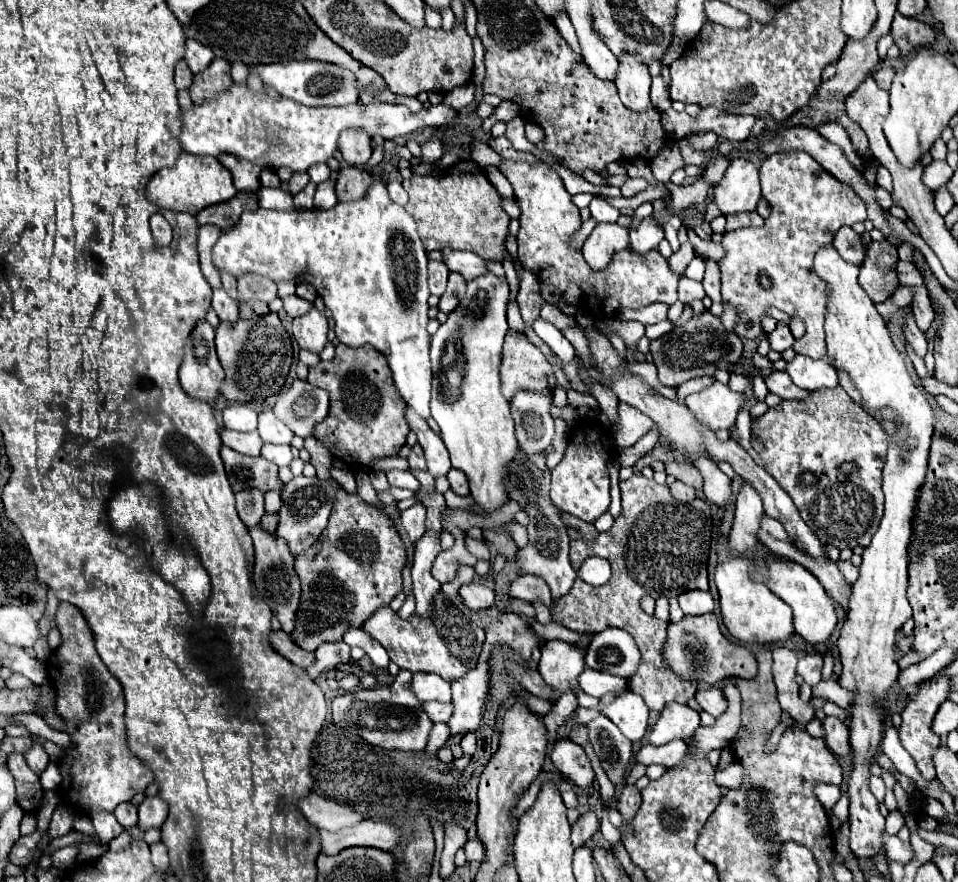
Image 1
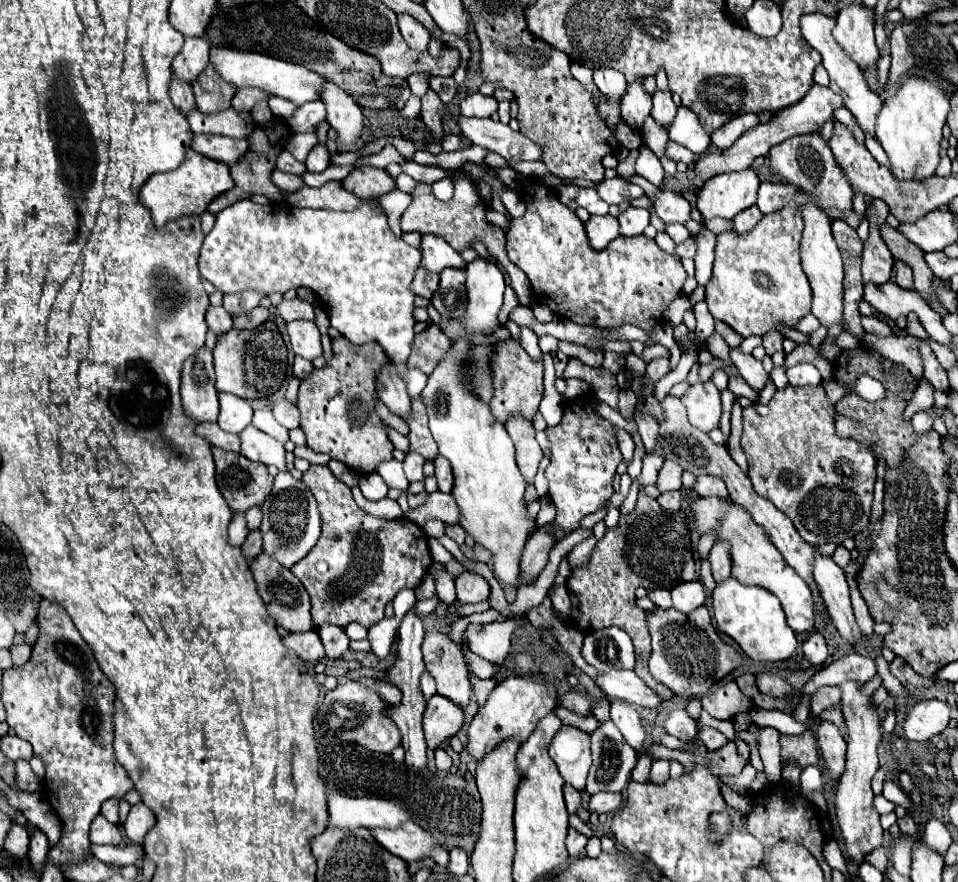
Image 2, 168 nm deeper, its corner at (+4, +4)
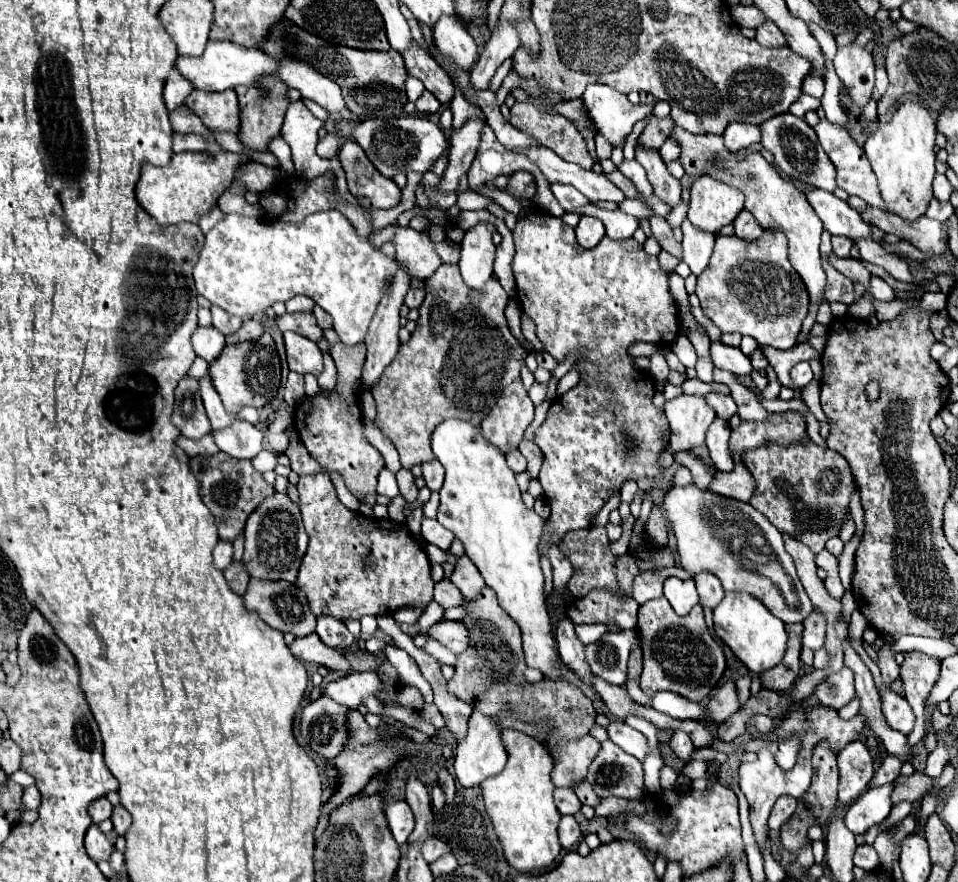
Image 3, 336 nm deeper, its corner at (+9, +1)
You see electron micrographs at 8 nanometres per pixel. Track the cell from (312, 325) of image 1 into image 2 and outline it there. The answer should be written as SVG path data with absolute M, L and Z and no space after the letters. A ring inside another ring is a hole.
M293 320L287 324L287 332L291 338L293 352L309 362L323 354L321 350L321 334L315 322L309 320Z

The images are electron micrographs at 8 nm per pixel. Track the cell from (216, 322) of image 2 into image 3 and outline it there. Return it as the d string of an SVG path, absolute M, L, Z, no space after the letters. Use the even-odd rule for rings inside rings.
M210 325L210 327L198 327L194 331L192 345L194 345L196 355L200 355L208 363L212 363L224 349L226 341L224 341L224 335L214 325Z

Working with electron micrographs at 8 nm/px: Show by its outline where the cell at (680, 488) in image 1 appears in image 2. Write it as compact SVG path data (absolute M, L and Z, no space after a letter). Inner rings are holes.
M677 490L677 492L665 492L665 494L661 494L661 496L657 498L659 506L661 506L663 510L669 510L669 512L679 512L681 500L683 500L683 496L681 496L679 490Z

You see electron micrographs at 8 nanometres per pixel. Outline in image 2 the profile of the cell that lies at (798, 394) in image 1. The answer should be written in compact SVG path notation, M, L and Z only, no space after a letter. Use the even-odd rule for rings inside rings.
M731 348L729 358L753 390L763 390L765 382L769 380L769 374L763 370L759 360L755 360L751 354L743 354L739 348Z

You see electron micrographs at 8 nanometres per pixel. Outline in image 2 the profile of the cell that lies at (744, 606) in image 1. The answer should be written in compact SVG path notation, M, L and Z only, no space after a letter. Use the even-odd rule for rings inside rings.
M727 578L713 592L713 614L717 628L731 636L739 648L755 662L787 660L797 648L795 632L789 628L777 596L765 588L743 586L735 578Z

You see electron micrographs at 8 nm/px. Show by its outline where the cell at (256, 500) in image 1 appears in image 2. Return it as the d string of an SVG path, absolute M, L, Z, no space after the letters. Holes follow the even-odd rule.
M237 514L233 516L231 524L229 524L229 544L231 546L241 546L247 538L247 524L245 524L245 514Z

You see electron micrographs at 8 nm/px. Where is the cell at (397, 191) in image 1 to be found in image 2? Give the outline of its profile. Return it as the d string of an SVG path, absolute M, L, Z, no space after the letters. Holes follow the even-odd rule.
M393 190L391 194L381 196L379 202L381 202L381 206L383 206L385 212L387 212L391 230L393 230L395 234L403 234L401 228L399 228L399 218L401 218L401 214L405 212L405 208L411 204L411 196L405 194L405 192L401 192L401 190Z

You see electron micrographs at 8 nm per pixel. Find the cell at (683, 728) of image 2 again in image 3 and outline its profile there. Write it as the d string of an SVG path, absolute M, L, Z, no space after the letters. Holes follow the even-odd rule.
M674 731L672 741L670 741L670 747L672 747L672 751L674 751L682 761L688 761L690 755L694 753L694 745L692 745L688 733L684 733L684 731Z

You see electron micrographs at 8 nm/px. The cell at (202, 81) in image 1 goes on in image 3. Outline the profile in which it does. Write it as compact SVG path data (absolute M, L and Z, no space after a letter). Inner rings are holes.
M194 89L184 101L206 127L214 131L232 131L238 133L238 99L236 91L228 89L224 93L210 93Z

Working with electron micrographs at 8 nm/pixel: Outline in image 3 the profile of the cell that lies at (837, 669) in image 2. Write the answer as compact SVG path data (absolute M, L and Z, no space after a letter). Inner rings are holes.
M842 667L840 673L834 673L832 677L826 677L816 687L816 697L822 705L840 709L848 705L854 697L854 673L848 667Z

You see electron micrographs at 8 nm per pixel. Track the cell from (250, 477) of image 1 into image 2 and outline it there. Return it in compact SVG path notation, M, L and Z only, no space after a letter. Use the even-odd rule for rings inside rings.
M213 448L213 458L215 458L215 468L217 468L217 474L215 474L217 486L223 498L227 500L229 508L233 510L233 514L247 512L251 506L261 506L265 502L265 498L269 496L269 490L273 488L273 476L269 476L265 464L251 462L239 452L233 454L225 450L217 450L217 448Z

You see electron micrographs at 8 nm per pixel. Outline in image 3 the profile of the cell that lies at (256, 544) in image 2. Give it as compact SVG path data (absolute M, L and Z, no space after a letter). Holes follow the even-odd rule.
M232 561L232 563L226 567L224 577L226 577L228 585L232 587L232 591L236 591L236 593L244 595L246 585L248 585L248 581L250 581L250 575L248 575L246 565L244 565L242 561Z

